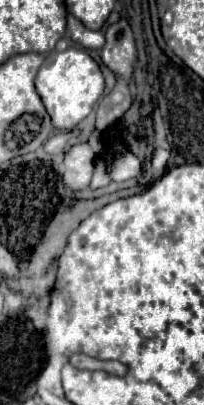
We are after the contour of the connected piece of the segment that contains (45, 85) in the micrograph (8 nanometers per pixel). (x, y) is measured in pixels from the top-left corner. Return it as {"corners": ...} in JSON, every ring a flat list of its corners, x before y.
{"corners":[[80,48,50,52,36,74,36,92,40,94,44,108,52,118,52,124,58,130,68,132,74,130,92,112,92,106,104,92,104,76,98,64]]}

